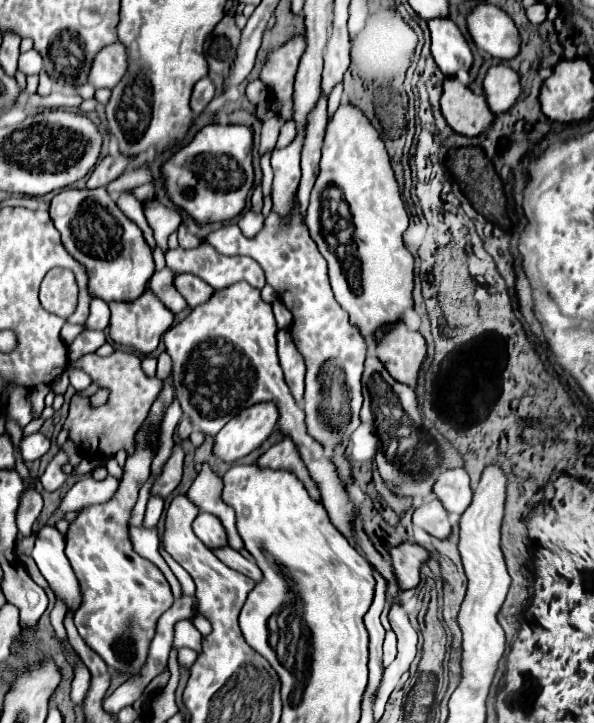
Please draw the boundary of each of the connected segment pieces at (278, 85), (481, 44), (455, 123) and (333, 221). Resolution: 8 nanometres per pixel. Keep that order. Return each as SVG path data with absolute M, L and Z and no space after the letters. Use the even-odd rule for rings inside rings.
M296 36L286 42L282 48L268 54L268 62L260 72L260 80L266 86L272 86L276 92L276 100L282 102L282 116L290 120L292 116L292 84L294 74L304 52L304 38Z
M476 6L468 16L468 30L476 46L498 60L512 60L520 52L522 40L514 20L496 6Z
M456 78L444 82L442 114L450 128L462 136L476 138L486 134L494 124L494 114L482 96L476 96L470 88L462 86Z
M340 104L326 128L320 174L310 196L306 226L328 262L328 278L338 304L368 342L376 342L384 326L398 324L402 314L414 308L414 256L402 240L408 222L380 134L356 106Z

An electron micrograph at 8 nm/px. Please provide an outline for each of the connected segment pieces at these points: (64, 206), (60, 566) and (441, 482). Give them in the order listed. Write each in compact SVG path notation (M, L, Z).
M66 188L54 196L50 218L62 234L62 244L68 252L86 266L90 278L90 292L96 298L132 302L144 294L156 266L152 248L142 236L142 230L116 206L106 188L76 190Z
M44 525L36 533L32 558L54 594L58 594L68 608L76 610L80 606L80 590L68 558L64 556L65 545L65 535L55 527Z
M464 468L442 470L434 484L434 494L450 514L460 516L472 500L472 488L466 470Z

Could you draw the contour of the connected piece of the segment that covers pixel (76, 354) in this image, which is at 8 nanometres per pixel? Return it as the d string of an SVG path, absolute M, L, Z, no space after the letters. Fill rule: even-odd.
M84 330L70 346L68 346L68 358L78 360L84 354L96 352L106 342L106 334L100 330Z

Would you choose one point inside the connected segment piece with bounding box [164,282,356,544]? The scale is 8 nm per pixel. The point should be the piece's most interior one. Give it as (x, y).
(224, 357)

